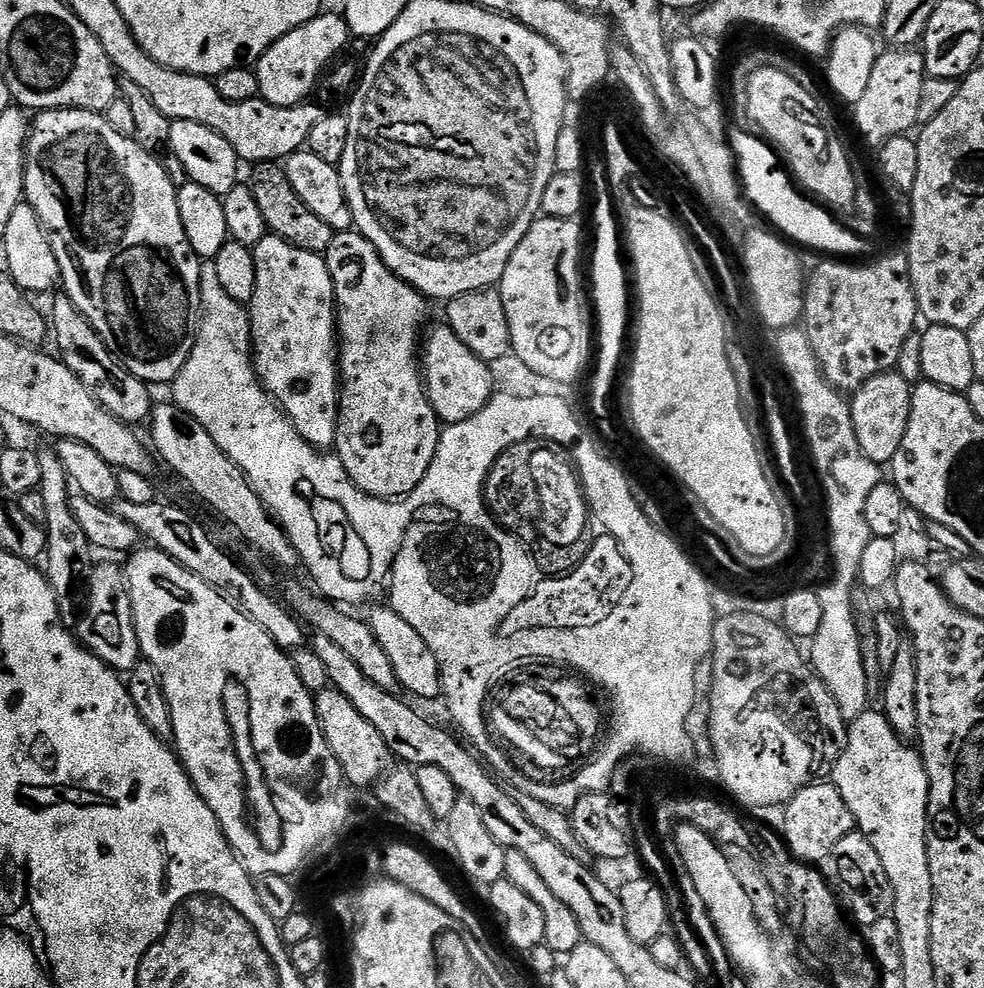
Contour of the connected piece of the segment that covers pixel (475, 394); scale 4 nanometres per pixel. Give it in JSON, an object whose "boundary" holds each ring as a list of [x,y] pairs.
{"boundary":[[[446,326],[436,328],[427,333],[422,344],[422,375],[424,390],[428,393],[428,401],[436,416],[445,425],[466,422],[466,418],[474,418],[486,402],[497,391],[497,384],[492,378],[492,369],[485,360],[478,358],[458,339],[458,334]]]}

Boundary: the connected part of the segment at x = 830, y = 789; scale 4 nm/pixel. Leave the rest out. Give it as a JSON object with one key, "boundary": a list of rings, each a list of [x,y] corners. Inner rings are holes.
{"boundary":[[[830,782],[807,784],[783,805],[783,812],[784,843],[797,860],[813,866],[827,860],[834,846],[838,846],[838,842],[842,842],[842,838],[846,838],[846,834],[850,834],[856,828],[856,819],[854,814],[850,814],[850,806],[846,806],[842,794],[838,794],[838,790]]]}

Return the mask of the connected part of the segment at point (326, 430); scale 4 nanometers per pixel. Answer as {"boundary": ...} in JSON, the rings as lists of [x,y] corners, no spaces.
{"boundary":[[[271,234],[252,253],[256,285],[250,319],[256,377],[310,446],[331,449],[340,413],[340,365],[336,291],[328,261],[319,252],[302,250]]]}

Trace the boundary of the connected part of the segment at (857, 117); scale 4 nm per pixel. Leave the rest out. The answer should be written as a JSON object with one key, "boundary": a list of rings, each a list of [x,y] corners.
{"boundary":[[[889,47],[888,52],[881,51],[874,62],[874,71],[870,74],[870,82],[866,85],[866,91],[862,93],[862,98],[851,105],[852,120],[856,123],[856,128],[860,131],[860,136],[869,144],[873,150],[879,149],[890,138],[909,135],[920,124],[918,118],[918,106],[922,103],[922,82],[926,79],[924,70],[924,53],[911,48],[893,48]]]}

